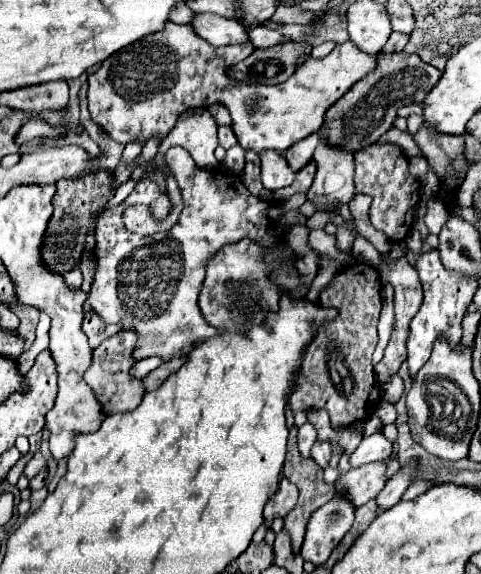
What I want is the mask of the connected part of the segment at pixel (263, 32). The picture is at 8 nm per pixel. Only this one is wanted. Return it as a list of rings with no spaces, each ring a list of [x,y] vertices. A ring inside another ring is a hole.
[[[255,26],[253,28],[253,46],[255,48],[267,48],[281,42],[283,34],[279,30],[271,30],[267,26]]]

